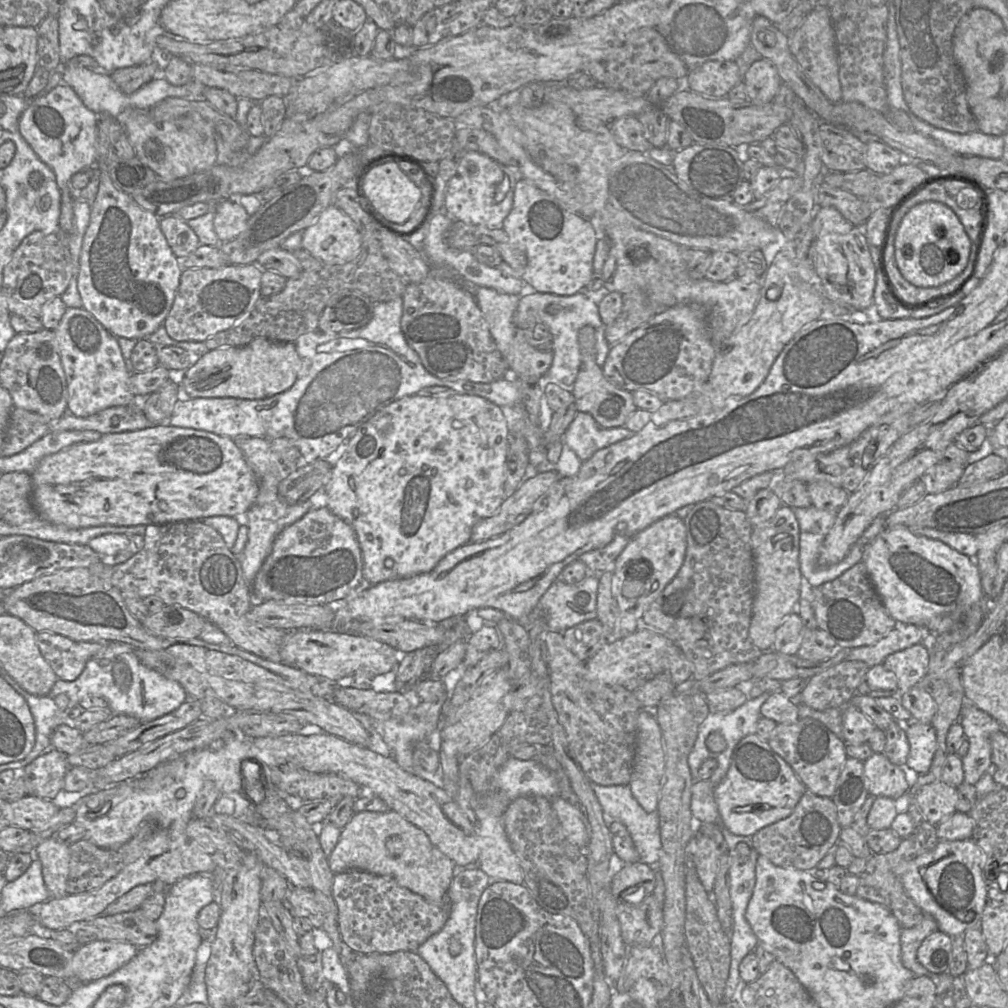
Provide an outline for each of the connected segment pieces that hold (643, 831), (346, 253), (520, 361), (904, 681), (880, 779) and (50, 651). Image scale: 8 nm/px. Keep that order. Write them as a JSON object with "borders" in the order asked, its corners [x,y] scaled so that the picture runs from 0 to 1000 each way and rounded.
{"borders":[[[[585,776],[587,785],[597,803],[598,809],[605,814],[616,815],[624,825],[634,847],[634,855],[651,859],[655,851],[656,832],[652,804],[642,807],[627,790],[623,779],[596,780]]],[[[329,202],[301,229],[300,246],[321,262],[351,258],[358,243],[358,233],[351,219]]],[[[471,285],[469,290],[473,303],[484,322],[485,329],[503,360],[503,368],[513,378],[523,380],[538,378],[538,374],[548,361],[549,347],[547,349],[536,349],[532,347],[525,340],[525,335],[527,335],[529,327],[516,326],[510,322],[509,313],[514,305],[516,294],[500,292],[483,285]]],[[[908,639],[882,650],[875,658],[889,675],[893,688],[911,680],[920,670],[922,647],[915,639]]],[[[866,747],[857,755],[857,780],[863,789],[886,794],[902,783],[896,763],[886,758],[876,747]]],[[[48,626],[36,628],[36,638],[43,653],[57,672],[63,676],[76,674],[85,658],[105,640],[99,637],[76,637]]]]}

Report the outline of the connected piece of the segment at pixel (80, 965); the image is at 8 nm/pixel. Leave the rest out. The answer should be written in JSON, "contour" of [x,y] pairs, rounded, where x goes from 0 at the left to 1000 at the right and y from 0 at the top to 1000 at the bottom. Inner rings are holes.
{"contour":[[[96,933],[81,938],[72,947],[71,964],[77,975],[88,975],[104,970],[127,954],[137,945],[132,937]]]}

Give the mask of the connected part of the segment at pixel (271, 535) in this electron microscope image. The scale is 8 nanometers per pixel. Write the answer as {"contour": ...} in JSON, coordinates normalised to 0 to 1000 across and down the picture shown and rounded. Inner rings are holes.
{"contour":[[[257,474],[257,488],[253,498],[245,506],[246,512],[246,535],[241,548],[236,552],[240,567],[246,579],[250,579],[254,569],[259,563],[261,558],[268,550],[271,538],[275,531],[284,523],[299,515],[310,504],[296,503],[296,500],[288,501],[280,496],[274,488],[265,485],[263,490],[259,476]]]}

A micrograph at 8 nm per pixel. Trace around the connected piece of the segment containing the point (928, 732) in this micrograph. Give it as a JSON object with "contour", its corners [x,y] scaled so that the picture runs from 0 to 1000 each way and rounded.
{"contour":[[[905,717],[899,724],[903,746],[899,760],[908,764],[912,769],[922,765],[929,744],[929,725],[924,718]]]}

